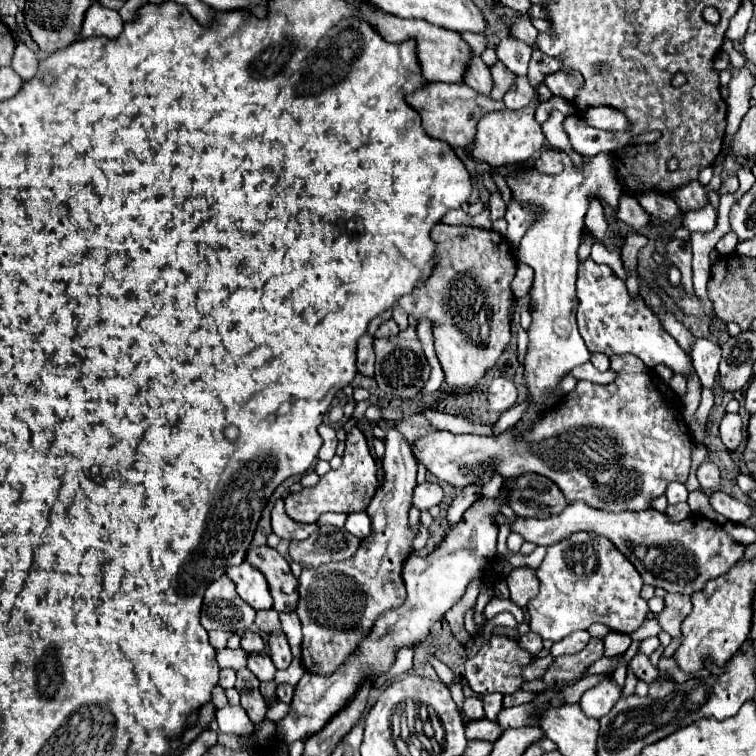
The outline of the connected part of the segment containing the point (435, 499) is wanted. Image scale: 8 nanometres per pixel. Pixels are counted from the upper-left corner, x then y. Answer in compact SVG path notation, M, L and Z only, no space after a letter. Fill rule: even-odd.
M424 482L418 484L414 490L414 506L420 510L428 510L432 506L438 506L444 498L444 492L440 488L440 484L432 484L432 482Z

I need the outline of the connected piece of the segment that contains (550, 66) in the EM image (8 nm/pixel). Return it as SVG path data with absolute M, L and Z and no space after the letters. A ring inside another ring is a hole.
M537 48L533 49L529 62L527 78L536 90L543 83L544 76L560 70L561 62L559 58L552 58L540 52Z

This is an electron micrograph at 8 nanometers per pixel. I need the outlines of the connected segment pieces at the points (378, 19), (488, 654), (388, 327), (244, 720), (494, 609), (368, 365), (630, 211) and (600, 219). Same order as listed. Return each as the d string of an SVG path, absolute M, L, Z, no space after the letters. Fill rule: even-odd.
M364 2L358 8L360 20L366 20L368 24L374 24L374 30L392 44L400 44L404 40L416 42L416 56L422 68L422 76L428 82L462 82L464 70L470 60L470 46L458 36L458 32L450 32L448 28L438 28L434 24L426 24L426 20L406 20L398 18L394 14L384 14L380 10L372 10Z
M492 634L490 642L484 644L474 658L468 658L464 664L464 678L468 686L478 692L478 694L490 694L490 692L500 692L500 694L514 694L520 690L520 686L526 682L522 676L522 668L530 664L536 656L530 656L530 652L522 652L518 648L518 640L508 634Z
M388 320L388 322L384 322L384 324L376 330L374 338L390 338L390 336L396 336L398 332L400 332L398 324L396 324L394 320Z
M226 704L224 708L216 710L216 720L220 732L226 734L236 734L236 736L249 736L251 720L246 716L246 711L242 706L232 706Z
M492 598L488 604L486 604L486 608L484 608L484 618L486 618L486 622L488 620L492 620L498 612L504 612L504 610L510 610L510 612L520 612L518 610L518 606L514 606L510 600L500 600L500 598Z
M364 334L358 340L358 372L364 376L374 376L374 350L372 350L374 338Z
M624 196L624 204L618 206L618 220L632 230L644 230L650 224L650 216L644 212L634 196Z
M596 198L590 200L590 208L588 208L588 214L586 214L586 226L588 226L588 230L590 230L598 240L612 238L612 240L616 240L616 244L620 242L612 232L608 232L608 222L606 222L606 218L604 218L604 208L602 208L602 204L600 204Z

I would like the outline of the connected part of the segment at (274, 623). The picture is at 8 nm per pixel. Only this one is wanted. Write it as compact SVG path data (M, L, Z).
M272 608L272 610L260 610L256 614L256 626L264 632L264 634L272 634L272 632L280 632L282 634L282 626L280 626L280 618L278 618L278 612Z

